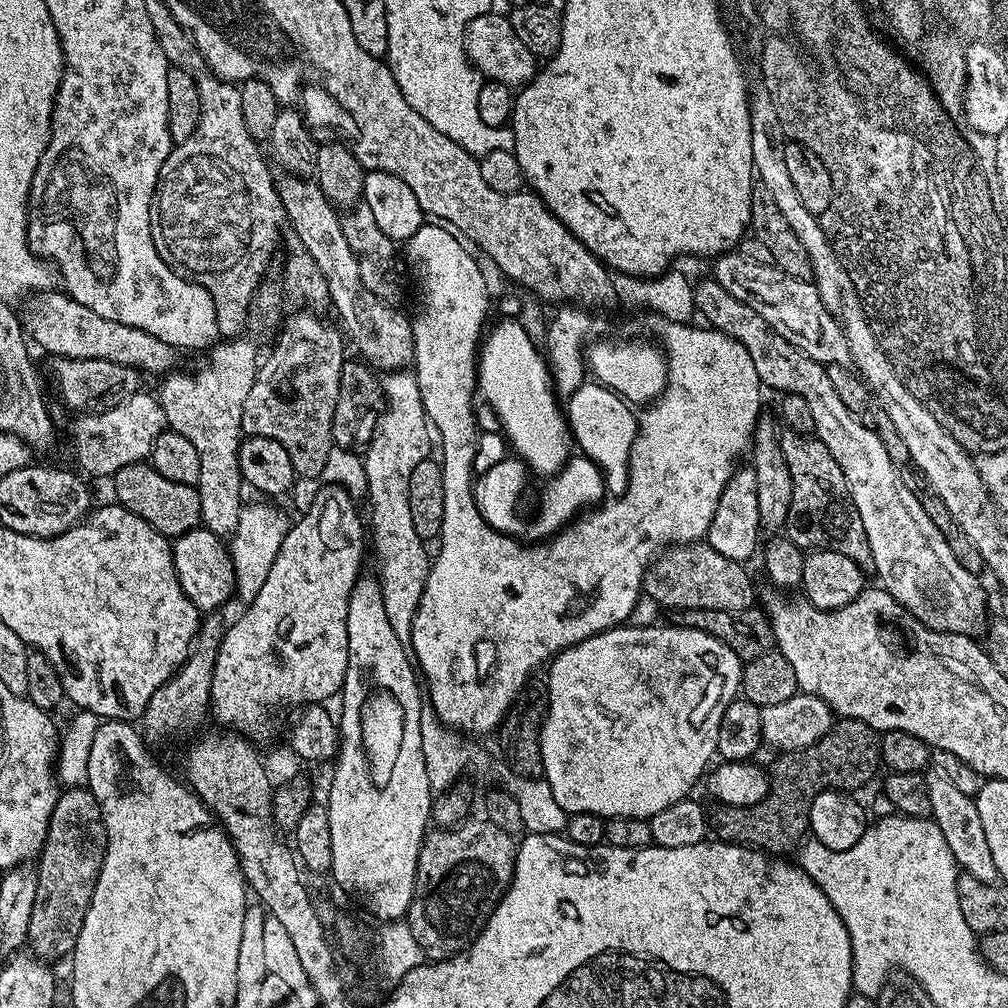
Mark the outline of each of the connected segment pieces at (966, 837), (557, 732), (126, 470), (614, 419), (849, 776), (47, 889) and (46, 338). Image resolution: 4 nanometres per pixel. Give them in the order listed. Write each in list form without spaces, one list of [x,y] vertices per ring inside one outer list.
[[[929,767],[923,777],[926,790],[930,794],[930,818],[936,823],[938,830],[942,830],[942,838],[946,838],[946,846],[950,846],[950,854],[954,854],[957,865],[974,878],[978,878],[978,882],[997,883],[994,858],[990,858],[990,846],[986,846],[986,834],[982,831],[982,818],[978,818],[975,799],[962,794],[962,790],[958,790],[958,786],[954,786],[954,782],[950,782],[950,778],[942,774],[942,770]]]
[[[669,622],[665,628],[660,627],[617,626],[607,628],[604,632],[595,632],[590,638],[570,646],[565,652],[559,652],[547,665],[548,712],[544,716],[544,724],[540,727],[543,779],[547,780],[555,801],[568,814],[589,812],[605,818],[613,816],[650,818],[654,814],[658,814],[658,810],[666,810],[666,806],[674,806],[674,802],[685,799],[691,793],[688,791],[699,780],[701,783],[702,777],[709,771],[710,765],[713,763],[718,742],[718,726],[722,726],[722,714],[726,714],[726,706],[730,706],[730,702],[737,699],[740,692],[740,675],[744,673],[744,664],[738,658],[738,654],[734,654],[734,650],[730,650],[730,646],[726,646],[726,642],[718,642],[718,638],[714,638],[702,630],[682,628],[675,622]]]
[[[141,462],[122,466],[122,470],[118,470],[115,476],[111,477],[110,484],[116,491],[115,503],[138,514],[138,518],[142,518],[164,536],[175,538],[201,527],[200,499],[195,486],[162,478],[162,474],[158,474],[158,470],[154,470],[151,463]]]
[[[599,382],[580,384],[566,400],[566,419],[575,447],[603,472],[604,487],[612,498],[620,496],[628,485],[628,459],[638,427],[637,413],[632,411],[631,403]]]
[[[837,719],[832,729],[818,742],[806,746],[802,750],[793,752],[780,752],[777,760],[770,768],[768,777],[768,793],[761,801],[748,807],[717,807],[716,817],[713,815],[710,820],[711,827],[719,839],[729,844],[742,844],[755,846],[761,852],[769,854],[788,854],[788,851],[795,849],[809,835],[808,815],[810,814],[811,803],[819,792],[828,789],[836,789],[838,792],[851,793],[854,789],[868,784],[876,767],[881,767],[880,759],[880,736],[876,729],[866,726],[861,720]]]
[[[87,787],[67,788],[59,793],[56,797],[56,805],[52,811],[52,817],[48,823],[48,833],[44,839],[44,846],[38,853],[38,894],[34,894],[34,906],[30,910],[30,930],[26,941],[27,947],[32,955],[45,962],[53,962],[52,960],[60,960],[71,957],[74,946],[78,944],[78,934],[82,934],[82,922],[86,918],[86,910],[90,906],[90,898],[94,894],[94,886],[98,882],[98,874],[102,870],[102,862],[106,854],[106,826],[102,822],[102,810],[98,806],[98,802],[94,798],[94,794],[89,792]]]
[[[45,290],[33,295],[22,311],[22,327],[33,345],[41,344],[53,357],[98,358],[118,362],[127,368],[135,368],[141,373],[160,372],[167,374],[177,367],[177,349],[172,348],[162,338],[141,328],[126,326],[117,320],[102,318],[86,306],[69,296],[67,291]]]

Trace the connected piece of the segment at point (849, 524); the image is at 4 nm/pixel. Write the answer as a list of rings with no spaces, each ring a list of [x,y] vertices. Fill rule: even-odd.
[[[784,430],[780,432],[780,445],[782,446],[782,458],[786,458],[786,470],[790,470],[790,482],[792,483],[790,510],[783,526],[787,539],[793,540],[802,550],[829,548],[838,554],[846,554],[846,558],[850,558],[861,570],[871,569],[872,555],[870,554],[870,542],[866,538],[866,526],[862,526],[862,518],[854,506],[852,495],[848,492],[842,466],[834,462],[830,450],[826,450],[826,446],[821,440],[817,440],[815,435]]]

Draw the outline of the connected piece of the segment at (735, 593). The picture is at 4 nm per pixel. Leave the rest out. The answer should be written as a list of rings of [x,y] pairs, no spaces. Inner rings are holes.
[[[707,542],[689,545],[674,544],[657,555],[649,564],[642,592],[657,600],[666,610],[681,608],[705,608],[706,610],[746,610],[757,603],[756,588],[748,572],[739,560],[722,558]]]

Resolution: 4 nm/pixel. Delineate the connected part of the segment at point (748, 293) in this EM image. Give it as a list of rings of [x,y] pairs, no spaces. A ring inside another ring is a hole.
[[[740,250],[723,253],[715,257],[716,272],[714,279],[726,291],[734,294],[738,302],[746,302],[750,310],[758,310],[766,322],[786,342],[790,342],[798,350],[802,350],[819,364],[848,364],[848,343],[840,323],[826,310],[822,298],[818,294],[815,283],[811,279],[786,274],[775,264],[763,264],[745,256]]]

